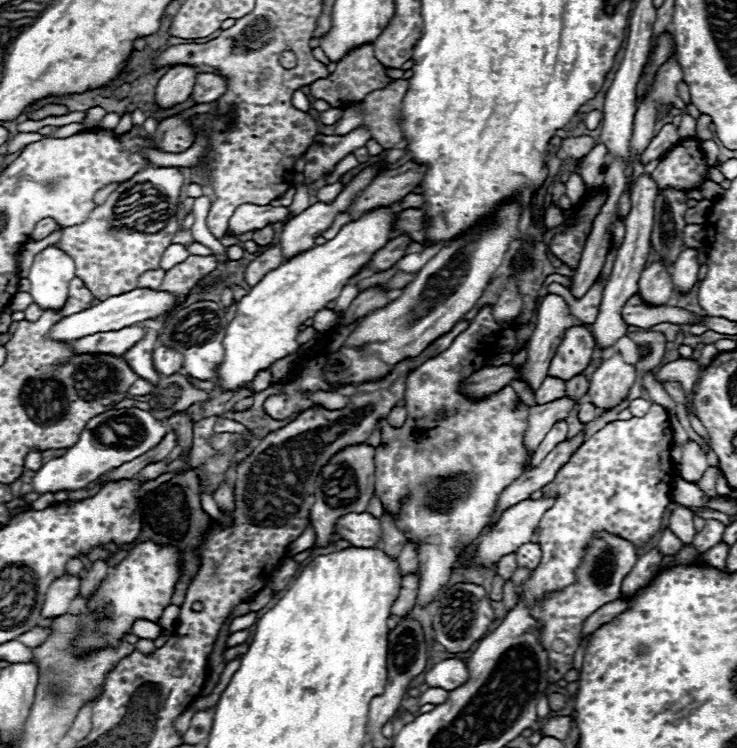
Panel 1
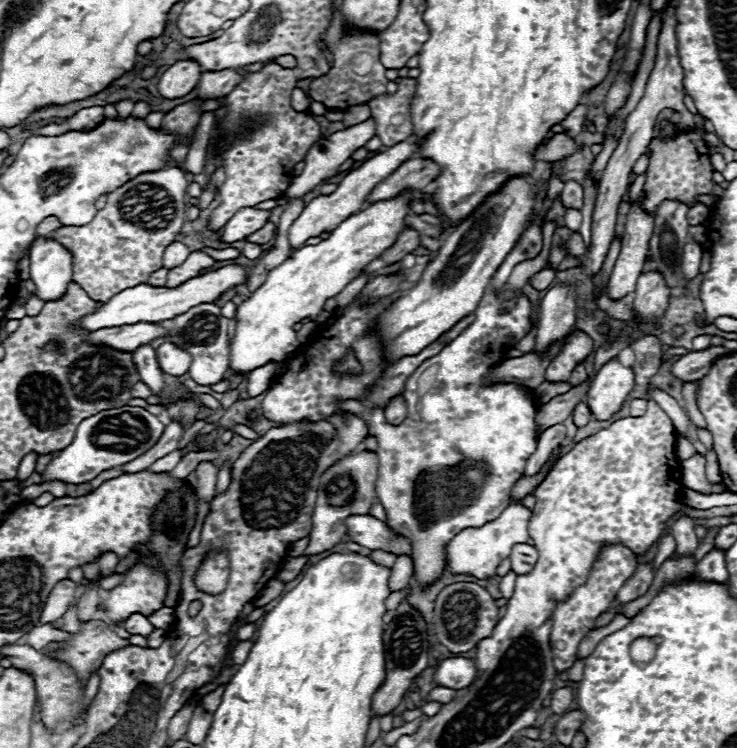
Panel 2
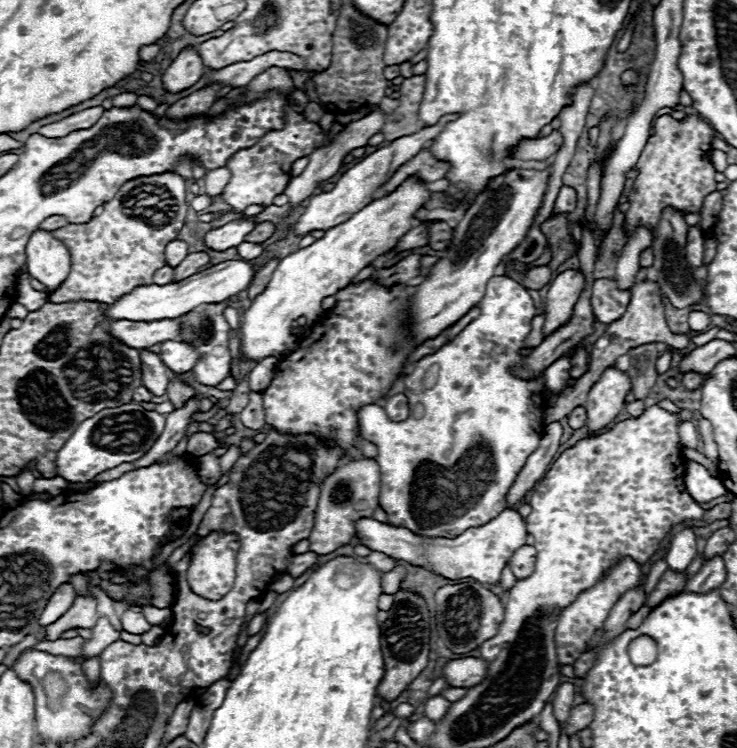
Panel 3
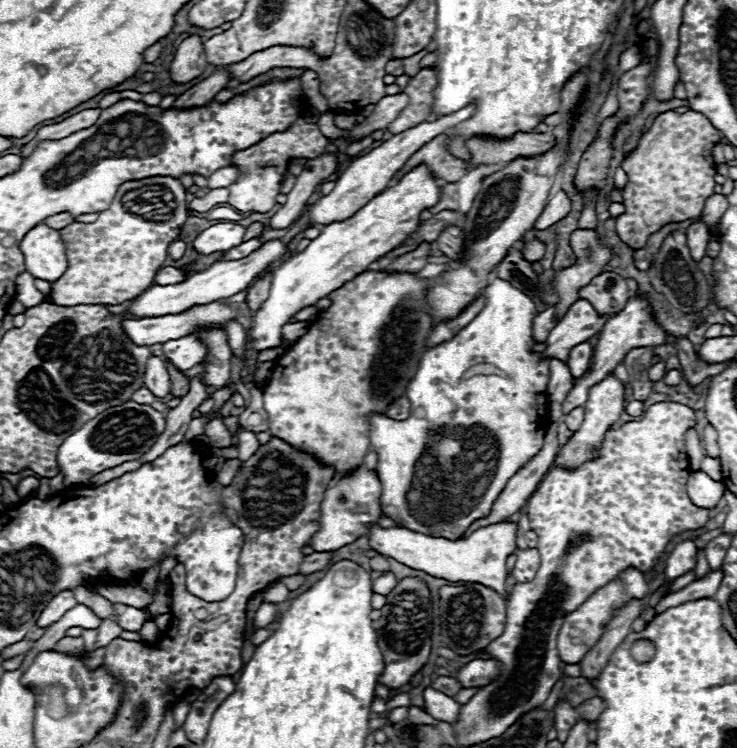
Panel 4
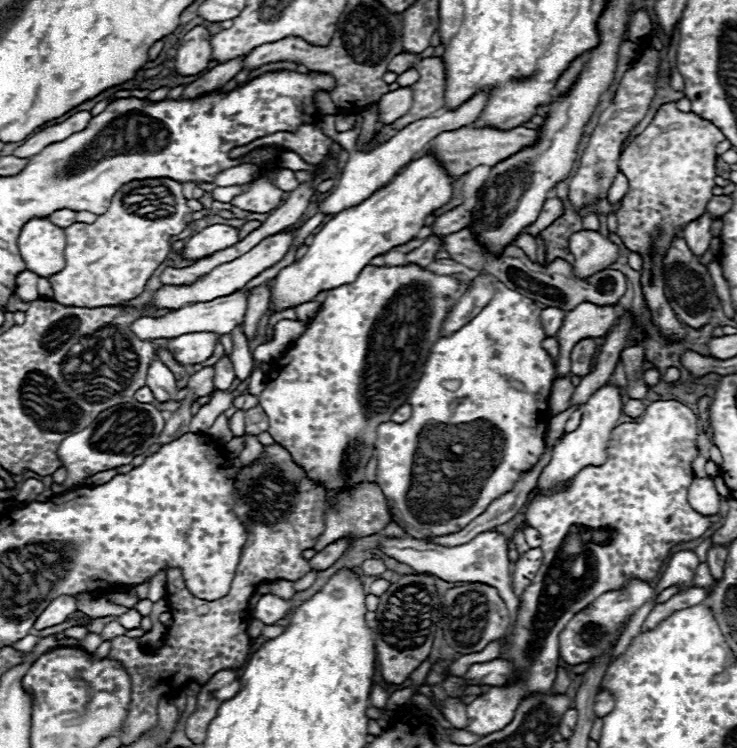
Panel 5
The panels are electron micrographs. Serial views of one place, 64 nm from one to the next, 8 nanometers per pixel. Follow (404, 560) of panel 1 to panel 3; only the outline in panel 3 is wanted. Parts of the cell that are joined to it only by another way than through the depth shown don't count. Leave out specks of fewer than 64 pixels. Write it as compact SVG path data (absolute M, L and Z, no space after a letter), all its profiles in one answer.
M396 566L394 570L390 570L390 572L384 574L384 578L382 578L382 580L384 580L384 582L382 582L382 590L384 590L386 594L396 594L396 592L400 590L404 578L406 578L404 566Z

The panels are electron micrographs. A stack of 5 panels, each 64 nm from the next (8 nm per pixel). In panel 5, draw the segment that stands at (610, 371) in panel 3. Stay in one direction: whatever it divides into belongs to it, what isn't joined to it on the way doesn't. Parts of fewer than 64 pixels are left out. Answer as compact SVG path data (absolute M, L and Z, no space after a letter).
M606 382L604 386L600 386L590 400L582 406L582 422L578 426L578 430L566 434L552 452L552 460L550 464L544 468L544 472L540 474L536 492L544 492L548 490L552 484L556 482L566 482L570 478L574 478L582 468L586 466L600 466L606 462L606 448L608 448L608 440L610 440L610 432L612 428L616 428L618 418L622 414L622 394L620 388L614 386L612 382Z

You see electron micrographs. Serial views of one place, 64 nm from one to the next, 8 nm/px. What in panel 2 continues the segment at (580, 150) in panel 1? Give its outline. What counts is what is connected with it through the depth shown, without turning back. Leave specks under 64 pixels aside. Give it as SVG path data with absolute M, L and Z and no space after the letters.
M554 134L552 140L548 140L546 144L542 144L542 146L536 150L536 160L554 162L554 160L568 158L568 156L572 156L572 154L578 152L578 150L580 150L580 142L568 138L566 134Z

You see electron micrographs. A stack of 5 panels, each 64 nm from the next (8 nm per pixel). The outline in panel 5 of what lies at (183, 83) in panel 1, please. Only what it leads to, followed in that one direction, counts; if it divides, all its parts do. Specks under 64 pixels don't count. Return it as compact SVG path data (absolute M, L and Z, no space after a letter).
M196 26L182 38L176 54L176 72L180 76L194 76L208 66L212 58L210 38L212 36L204 26Z

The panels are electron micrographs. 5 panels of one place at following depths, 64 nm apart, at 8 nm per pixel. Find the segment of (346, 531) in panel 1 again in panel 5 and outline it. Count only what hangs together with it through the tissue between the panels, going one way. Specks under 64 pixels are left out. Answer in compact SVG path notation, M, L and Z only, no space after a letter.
M488 530L488 532L480 532L476 538L472 538L466 544L460 544L460 546L432 544L432 542L428 542L428 538L412 538L408 534L402 538L384 536L380 540L380 550L386 556L390 556L402 564L408 564L416 572L428 572L446 582L480 580L480 584L492 584L492 588L496 588L500 592L502 600L506 602L506 606L512 614L512 622L514 622L516 596L512 592L512 578L510 578L510 568L508 568L508 544L510 544L508 536L504 536L496 530Z

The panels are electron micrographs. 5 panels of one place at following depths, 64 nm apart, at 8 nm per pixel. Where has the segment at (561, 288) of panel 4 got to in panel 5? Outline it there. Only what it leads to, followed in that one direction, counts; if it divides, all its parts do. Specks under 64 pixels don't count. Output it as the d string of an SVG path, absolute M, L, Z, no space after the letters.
M580 230L570 236L570 252L574 254L576 262L572 264L572 272L576 278L588 278L618 258L618 246L606 240L600 232Z

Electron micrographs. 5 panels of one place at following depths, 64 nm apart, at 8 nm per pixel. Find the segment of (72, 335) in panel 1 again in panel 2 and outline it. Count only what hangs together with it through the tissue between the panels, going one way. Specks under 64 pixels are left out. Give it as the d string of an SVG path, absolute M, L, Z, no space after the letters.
M224 266L220 270L214 272L206 272L202 276L196 276L192 280L188 280L186 284L178 286L178 288L154 288L154 286L134 286L128 288L116 296L112 296L112 300L104 302L100 308L96 308L96 312L84 316L80 320L82 328L86 328L88 332L100 330L100 328L112 328L112 326L124 326L124 324L138 324L138 322L162 322L162 320L170 320L182 312L186 312L188 308L202 304L202 302L214 302L220 294L224 294L226 290L238 286L246 282L246 272L242 270L242 266Z

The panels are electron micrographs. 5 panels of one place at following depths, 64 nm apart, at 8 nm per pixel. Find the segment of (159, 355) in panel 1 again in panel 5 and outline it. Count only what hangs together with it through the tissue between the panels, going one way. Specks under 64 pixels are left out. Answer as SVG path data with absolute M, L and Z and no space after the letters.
M192 332L178 338L170 338L164 342L164 348L172 352L178 364L200 364L208 360L216 348L218 334L214 332Z

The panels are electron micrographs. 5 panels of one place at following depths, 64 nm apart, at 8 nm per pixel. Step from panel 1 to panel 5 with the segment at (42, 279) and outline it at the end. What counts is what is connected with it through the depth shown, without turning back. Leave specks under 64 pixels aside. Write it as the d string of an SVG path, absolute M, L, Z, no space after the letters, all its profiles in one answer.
M48 218L30 220L18 238L26 268L42 278L50 278L64 268L64 246L64 230L54 226Z

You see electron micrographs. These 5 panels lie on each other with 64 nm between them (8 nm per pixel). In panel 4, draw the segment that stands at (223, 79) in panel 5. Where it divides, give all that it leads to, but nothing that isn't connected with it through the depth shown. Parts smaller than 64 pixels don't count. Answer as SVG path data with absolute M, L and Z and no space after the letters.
M220 68L216 74L212 74L210 78L202 80L200 84L196 84L194 88L190 88L188 92L184 92L176 102L174 108L200 108L206 106L214 100L214 96L226 88L226 84L230 82L230 74L228 68Z

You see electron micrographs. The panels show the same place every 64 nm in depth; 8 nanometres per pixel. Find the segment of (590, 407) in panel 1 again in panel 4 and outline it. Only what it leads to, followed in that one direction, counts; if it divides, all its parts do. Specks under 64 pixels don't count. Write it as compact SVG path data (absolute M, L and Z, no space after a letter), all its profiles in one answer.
M582 406L574 408L570 414L566 414L566 416L564 416L564 422L566 422L568 430L572 430L572 432L576 432L576 430L580 428L582 420L584 420L584 408L582 408Z

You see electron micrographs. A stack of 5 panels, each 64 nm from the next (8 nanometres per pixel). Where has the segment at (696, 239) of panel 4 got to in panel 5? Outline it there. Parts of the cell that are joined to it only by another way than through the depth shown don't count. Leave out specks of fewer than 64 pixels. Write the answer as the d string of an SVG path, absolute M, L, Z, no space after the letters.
M702 214L700 218L692 220L684 228L684 240L688 242L688 248L692 248L692 252L696 252L696 256L702 256L710 246L710 240L712 240L710 224L712 224L712 216Z

